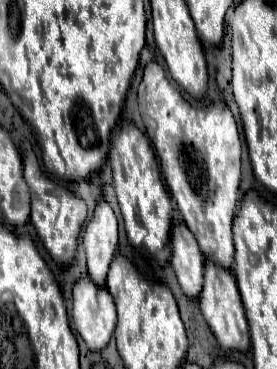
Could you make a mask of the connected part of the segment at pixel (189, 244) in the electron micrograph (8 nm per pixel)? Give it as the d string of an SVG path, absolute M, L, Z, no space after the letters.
M183 222L175 224L171 244L173 244L171 266L175 270L177 282L181 290L187 294L187 298L197 298L203 286L205 265L205 258L199 250L199 244Z

